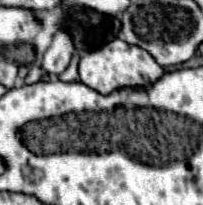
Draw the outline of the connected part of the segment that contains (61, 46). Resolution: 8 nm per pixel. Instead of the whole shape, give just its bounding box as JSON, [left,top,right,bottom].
[42,30,74,76]

